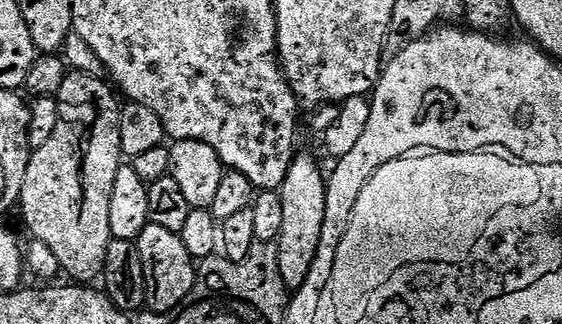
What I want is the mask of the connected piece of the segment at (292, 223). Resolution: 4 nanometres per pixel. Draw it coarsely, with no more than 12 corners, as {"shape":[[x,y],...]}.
{"shape":[[298,154],[279,188],[278,276],[302,288],[329,214],[326,180]]}

